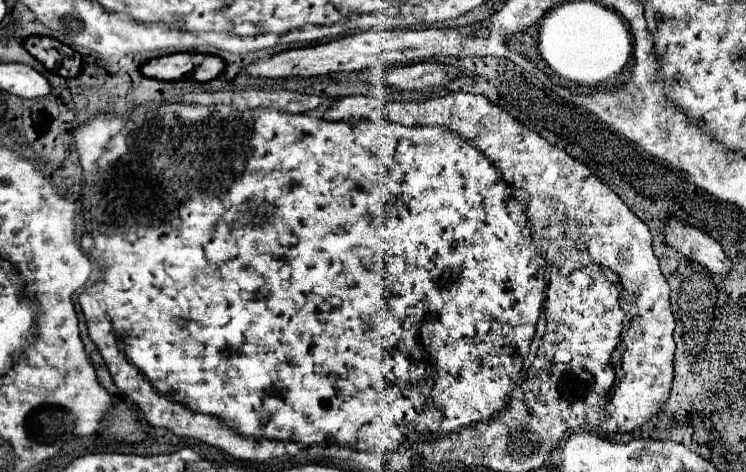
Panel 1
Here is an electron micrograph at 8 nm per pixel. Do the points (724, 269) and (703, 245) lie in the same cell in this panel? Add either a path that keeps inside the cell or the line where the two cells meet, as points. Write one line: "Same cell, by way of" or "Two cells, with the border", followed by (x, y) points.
Same cell, by way of (722, 269)

